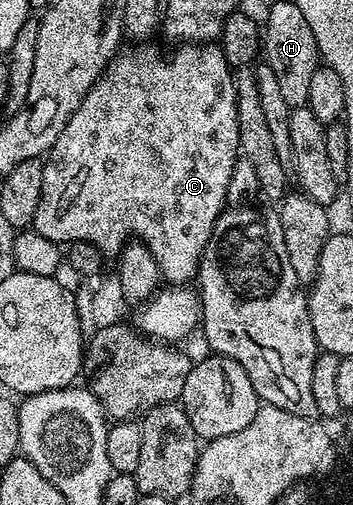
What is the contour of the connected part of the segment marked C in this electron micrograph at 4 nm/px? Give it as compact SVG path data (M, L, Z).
M146 43L141 47L134 47L138 49L130 49L125 51L119 51L114 54L110 64L107 65L106 70L103 71L98 77L97 83L94 84L88 91L88 95L84 95L84 99L80 103L80 107L76 107L76 111L72 115L72 119L68 119L68 123L64 127L64 131L60 131L60 139L56 139L54 146L50 148L50 152L44 161L44 187L40 191L40 207L36 207L36 219L32 226L33 232L44 235L48 239L57 241L59 243L71 243L74 241L86 241L88 244L94 244L96 248L103 255L117 255L122 252L123 247L127 241L131 239L137 239L142 244L148 247L148 251L152 251L152 259L156 259L158 264L158 272L163 278L166 277L167 282L170 283L190 283L195 280L198 276L198 264L202 262L202 253L206 249L208 239L212 235L212 231L216 227L216 219L222 212L227 208L228 202L226 196L228 195L228 179L232 179L232 171L234 165L239 159L240 150L238 148L238 112L236 111L236 87L234 86L234 74L235 70L226 61L224 51L217 44L214 43L186 43L174 53L174 58L165 57L164 54L158 53L158 49L154 46L154 43Z

